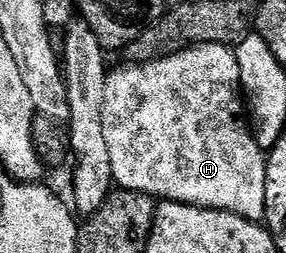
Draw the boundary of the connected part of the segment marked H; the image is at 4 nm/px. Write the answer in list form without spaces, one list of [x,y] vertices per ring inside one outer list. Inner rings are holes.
[[[209,42],[208,44],[204,44],[203,46],[192,46],[188,50],[182,50],[178,54],[173,54],[172,56],[168,56],[167,58],[161,58],[160,60],[156,60],[155,62],[143,62],[141,64],[126,64],[123,65],[123,70],[114,70],[111,69],[108,74],[108,82],[111,87],[114,86],[118,90],[130,90],[130,95],[126,98],[126,107],[122,110],[122,122],[126,125],[126,131],[122,134],[122,142],[126,145],[126,158],[119,157],[117,162],[115,163],[114,168],[114,179],[117,182],[117,185],[124,190],[135,190],[136,192],[144,192],[145,194],[151,194],[156,200],[165,200],[167,202],[183,202],[184,204],[188,204],[189,206],[203,206],[206,210],[227,210],[228,212],[232,212],[236,216],[240,216],[241,218],[246,218],[249,222],[256,222],[259,224],[265,223],[266,220],[266,164],[268,161],[267,151],[264,149],[262,151],[262,146],[260,143],[254,139],[254,134],[250,131],[251,123],[248,121],[246,123],[246,118],[242,115],[242,106],[244,110],[244,91],[242,88],[242,69],[240,68],[240,64],[238,63],[238,55],[235,53],[233,49],[229,46],[222,46],[221,44],[212,44]]]

